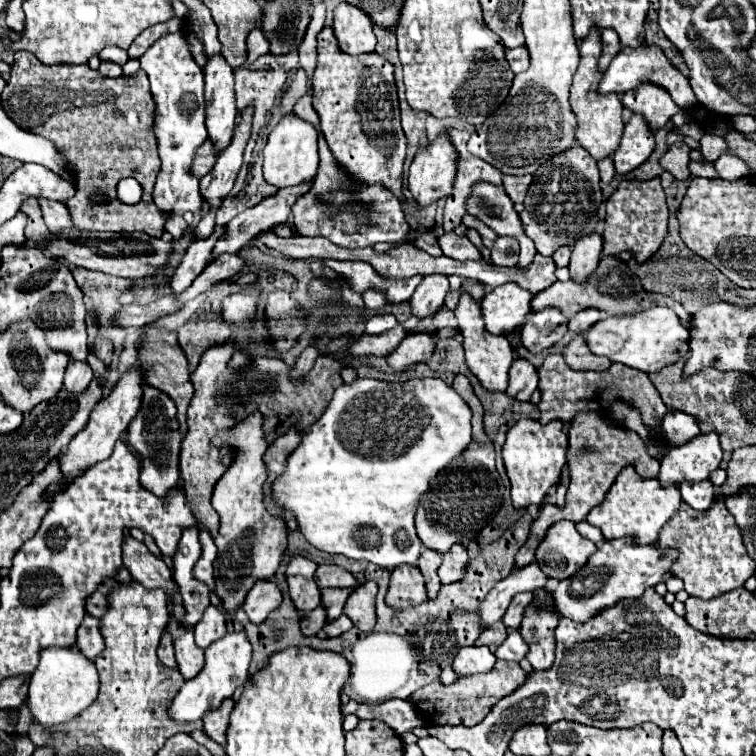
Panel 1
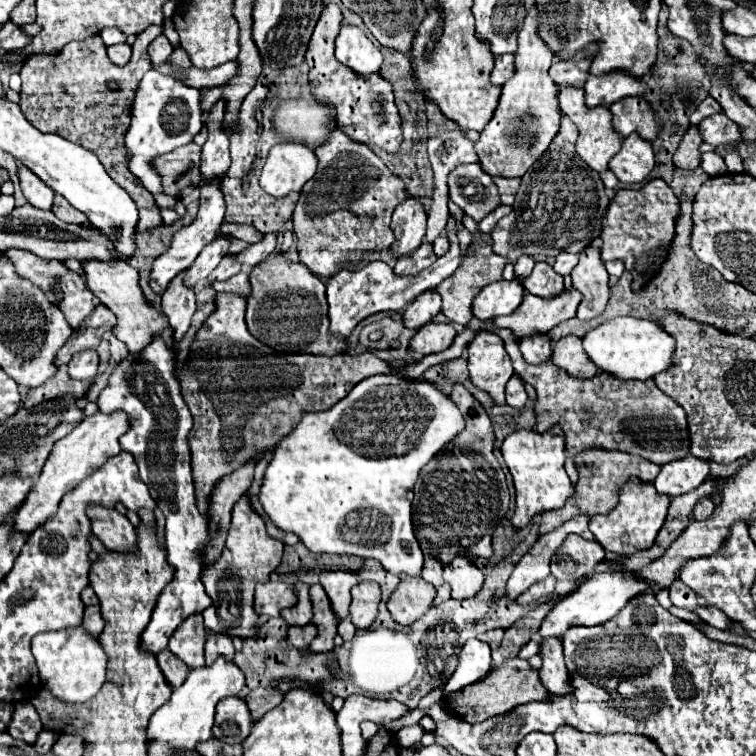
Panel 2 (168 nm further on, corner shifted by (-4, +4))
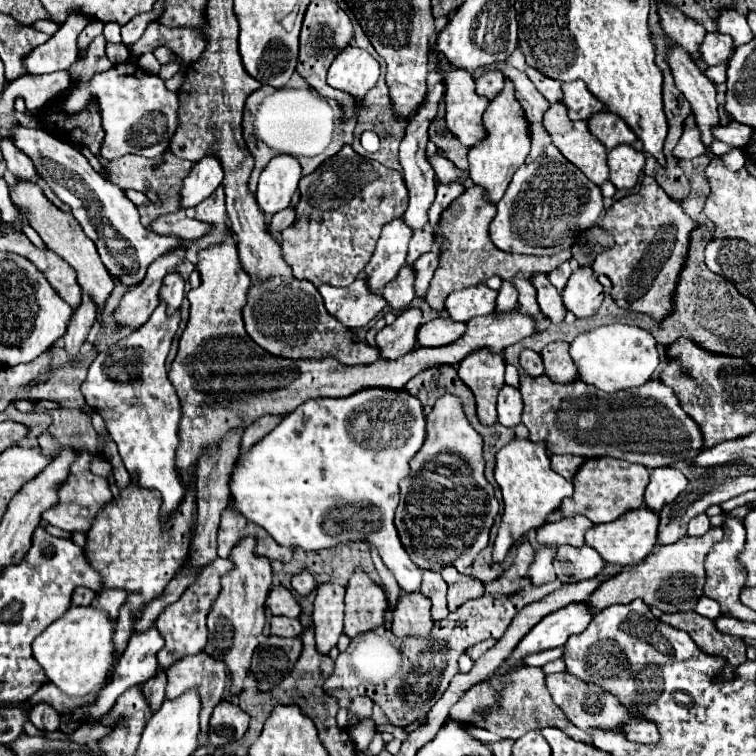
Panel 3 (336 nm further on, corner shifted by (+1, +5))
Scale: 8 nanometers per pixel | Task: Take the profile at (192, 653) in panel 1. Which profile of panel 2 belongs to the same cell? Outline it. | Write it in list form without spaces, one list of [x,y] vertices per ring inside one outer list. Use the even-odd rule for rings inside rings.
[[[191,614],[175,630],[167,648],[193,670],[205,666],[205,656],[203,656],[205,640],[207,640],[207,630],[203,626],[203,616]]]

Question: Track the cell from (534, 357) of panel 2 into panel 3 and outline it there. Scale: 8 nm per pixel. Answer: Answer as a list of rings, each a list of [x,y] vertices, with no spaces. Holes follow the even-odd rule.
[[[522,349],[522,353],[520,353],[520,365],[532,377],[538,377],[538,375],[544,373],[542,357],[536,351],[532,351],[532,349]]]

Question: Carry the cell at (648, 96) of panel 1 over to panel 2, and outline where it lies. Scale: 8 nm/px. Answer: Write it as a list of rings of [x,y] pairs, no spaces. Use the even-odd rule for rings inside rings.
[[[623,98],[611,104],[609,110],[613,114],[613,130],[617,130],[619,136],[625,138],[635,132],[647,142],[653,142],[657,138],[659,122],[655,120],[649,104],[643,98]]]

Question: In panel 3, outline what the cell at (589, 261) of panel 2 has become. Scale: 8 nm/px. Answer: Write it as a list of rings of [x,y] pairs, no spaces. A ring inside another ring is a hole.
[[[578,267],[564,291],[562,291],[562,299],[564,299],[564,305],[566,309],[570,309],[578,319],[586,319],[586,317],[592,317],[602,299],[604,299],[604,291],[602,291],[602,285],[598,283],[592,267]]]

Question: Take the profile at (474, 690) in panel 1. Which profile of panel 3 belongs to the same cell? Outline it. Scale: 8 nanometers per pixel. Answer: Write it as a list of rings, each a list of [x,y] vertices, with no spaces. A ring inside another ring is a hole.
[[[518,665],[518,667],[510,669],[508,673],[496,673],[496,677],[474,685],[470,691],[464,693],[464,697],[456,705],[452,705],[450,717],[456,717],[460,721],[470,721],[498,737],[518,739],[522,733],[532,731],[532,729],[558,727],[576,741],[592,743],[590,735],[586,731],[578,729],[572,721],[568,721],[566,715],[562,713],[562,709],[558,709],[558,705],[554,705],[548,689],[544,685],[544,673],[540,667]]]

